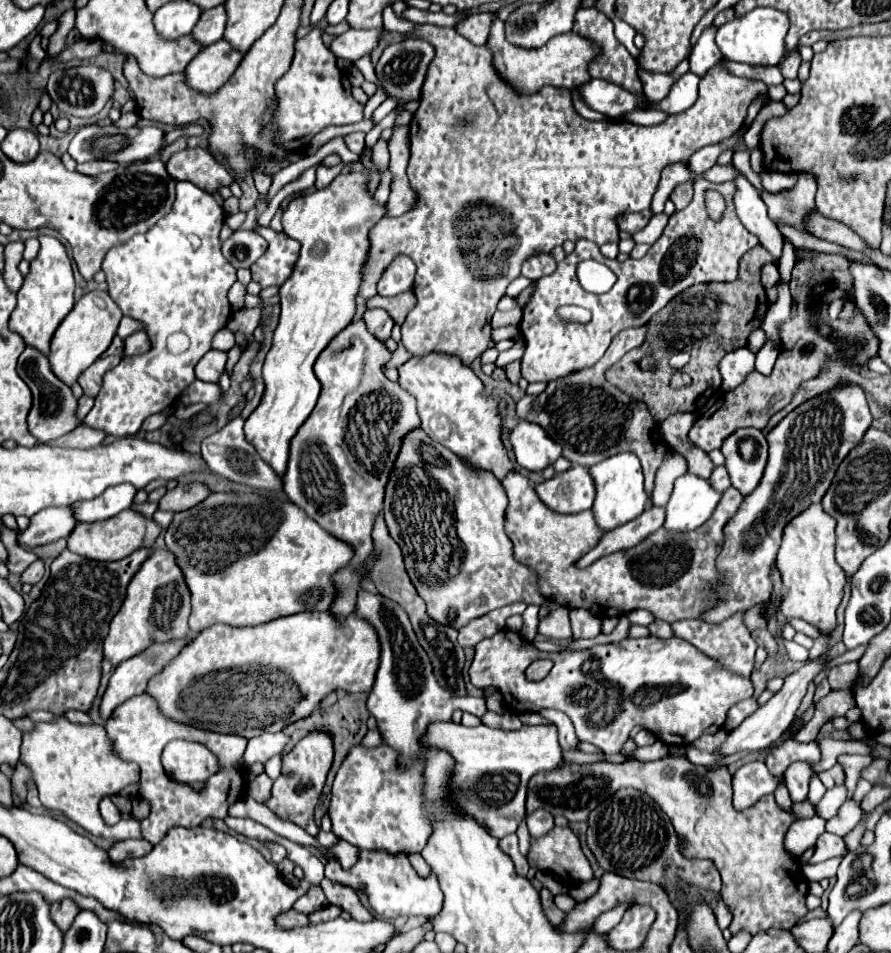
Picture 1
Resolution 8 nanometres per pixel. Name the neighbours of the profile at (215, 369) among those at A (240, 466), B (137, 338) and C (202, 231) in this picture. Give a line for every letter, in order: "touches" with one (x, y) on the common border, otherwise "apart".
A: apart
B: apart
C: touches (199, 361)

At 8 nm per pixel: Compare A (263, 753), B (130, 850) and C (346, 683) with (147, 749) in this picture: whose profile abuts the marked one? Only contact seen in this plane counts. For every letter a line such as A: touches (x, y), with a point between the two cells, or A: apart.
A: touches (242, 756)
B: touches (147, 840)
C: touches (190, 724)

